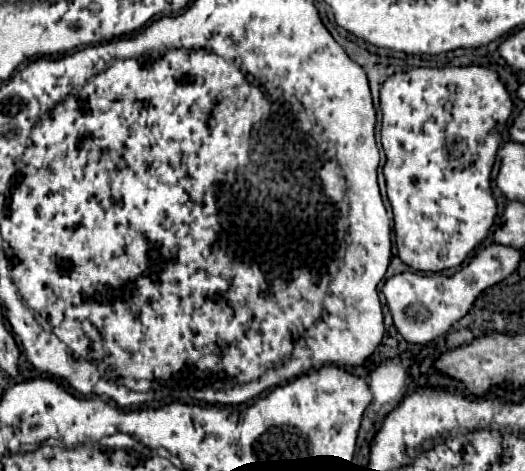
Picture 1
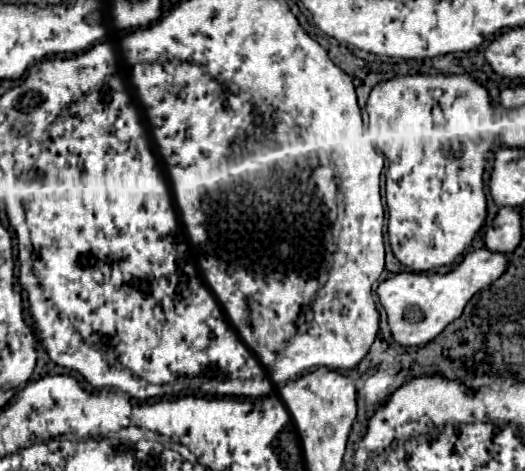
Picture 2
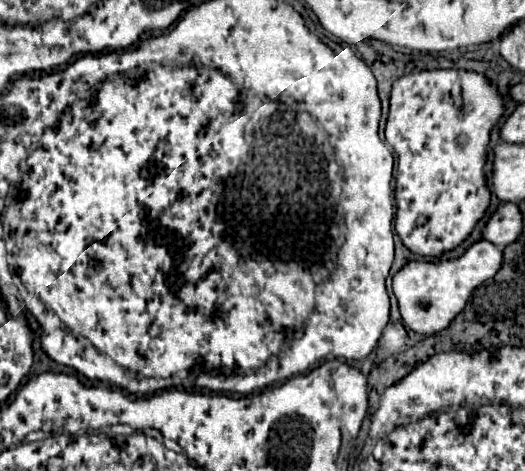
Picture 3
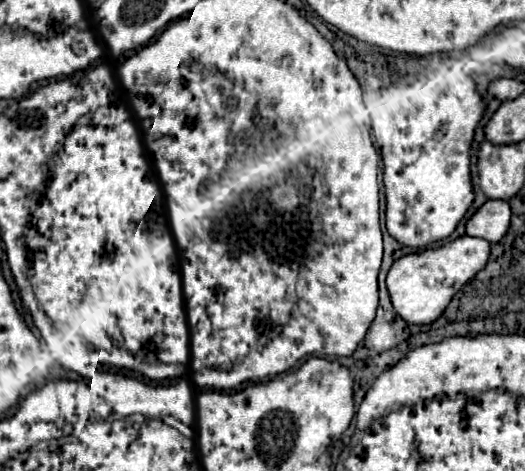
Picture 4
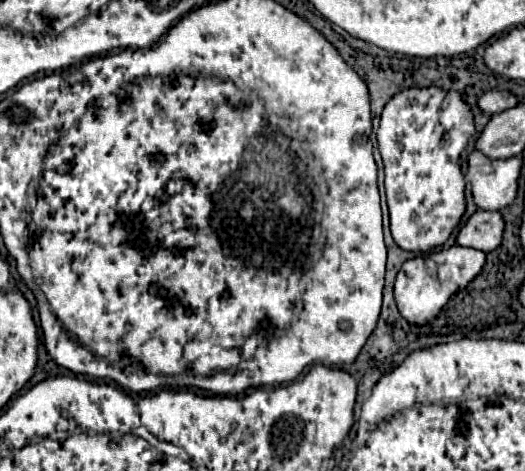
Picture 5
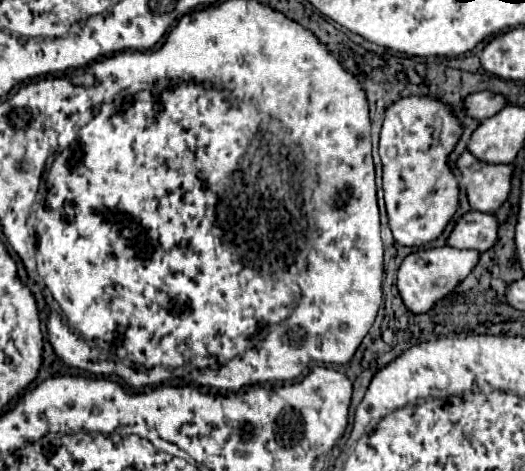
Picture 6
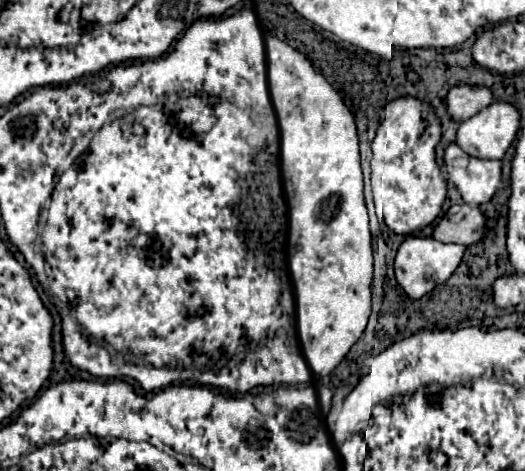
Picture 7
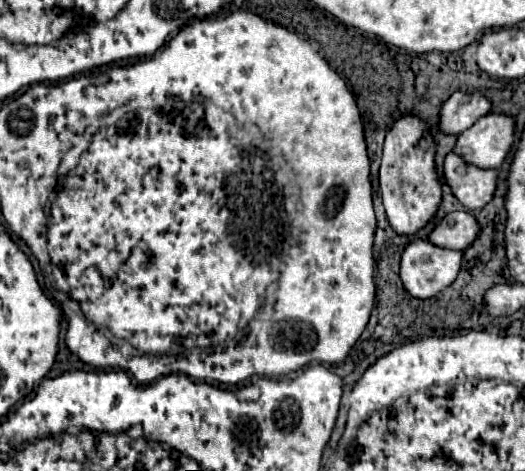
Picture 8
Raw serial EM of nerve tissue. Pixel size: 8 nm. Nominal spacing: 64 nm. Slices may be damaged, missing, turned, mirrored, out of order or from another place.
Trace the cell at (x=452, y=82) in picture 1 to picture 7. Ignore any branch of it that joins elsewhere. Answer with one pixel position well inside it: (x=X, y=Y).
(x=411, y=189)

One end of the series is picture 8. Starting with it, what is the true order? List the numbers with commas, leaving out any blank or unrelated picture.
8, 7, 6, 5, 4, 3, 2, 1

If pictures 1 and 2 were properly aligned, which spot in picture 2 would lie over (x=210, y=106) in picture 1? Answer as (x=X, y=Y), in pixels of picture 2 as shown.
(x=186, y=113)

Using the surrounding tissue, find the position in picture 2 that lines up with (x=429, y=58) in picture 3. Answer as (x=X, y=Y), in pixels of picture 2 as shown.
(x=410, y=67)

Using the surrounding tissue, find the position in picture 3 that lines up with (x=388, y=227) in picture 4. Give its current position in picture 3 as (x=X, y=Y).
(x=398, y=230)

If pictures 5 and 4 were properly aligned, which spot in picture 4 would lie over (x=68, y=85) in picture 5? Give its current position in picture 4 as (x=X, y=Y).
(x=81, y=91)

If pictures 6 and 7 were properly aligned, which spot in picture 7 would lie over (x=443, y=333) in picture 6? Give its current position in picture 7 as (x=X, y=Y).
(x=436, y=327)

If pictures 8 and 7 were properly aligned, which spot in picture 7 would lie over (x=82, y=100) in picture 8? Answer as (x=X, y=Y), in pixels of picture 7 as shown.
(x=87, y=106)

